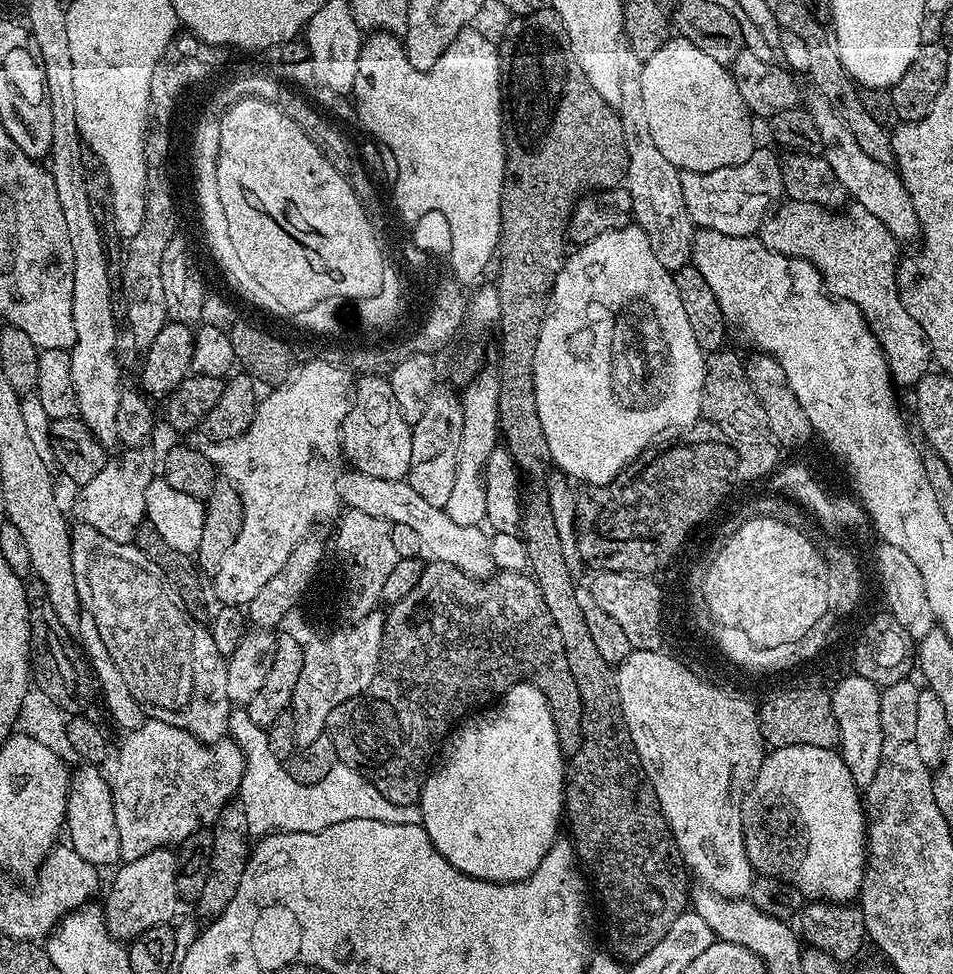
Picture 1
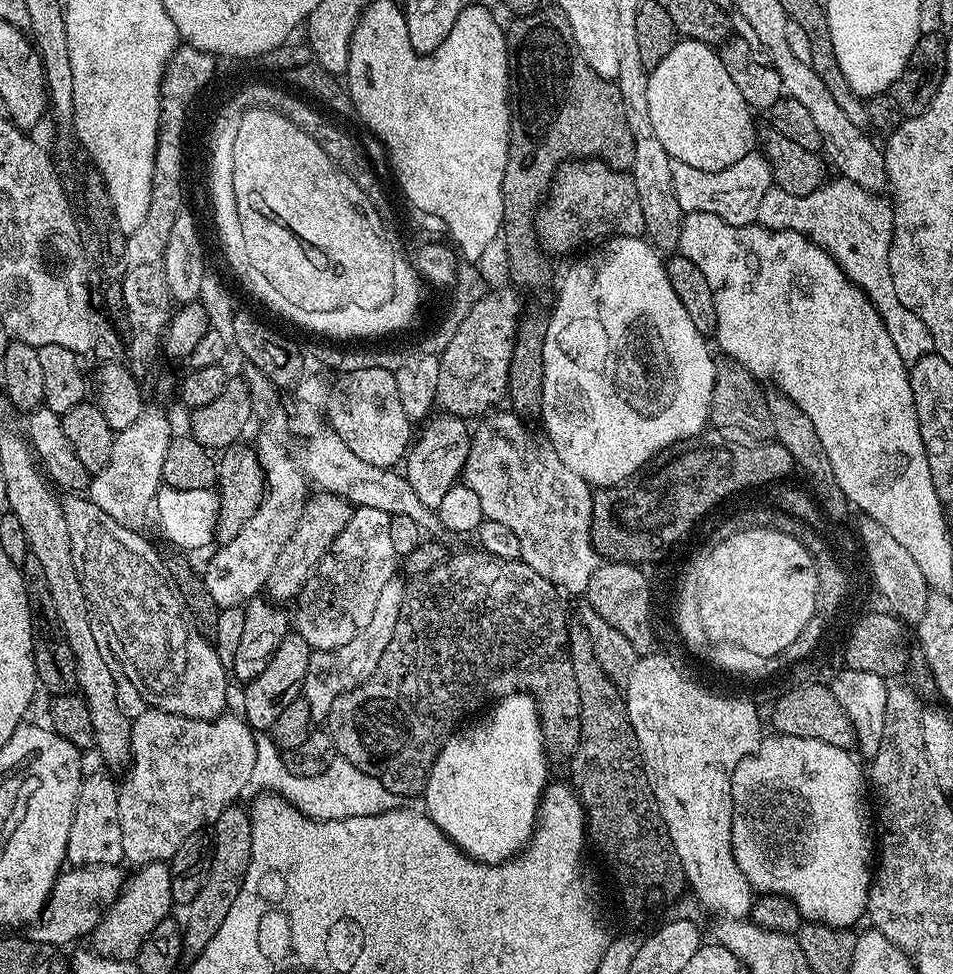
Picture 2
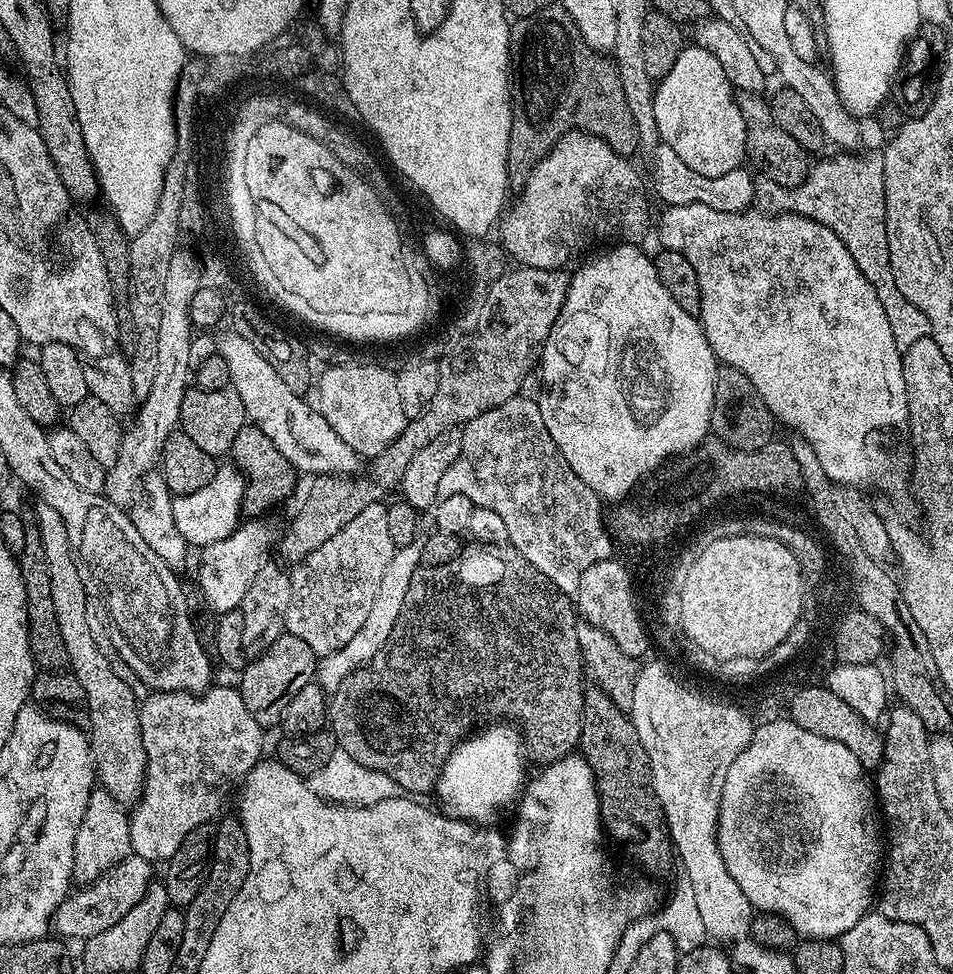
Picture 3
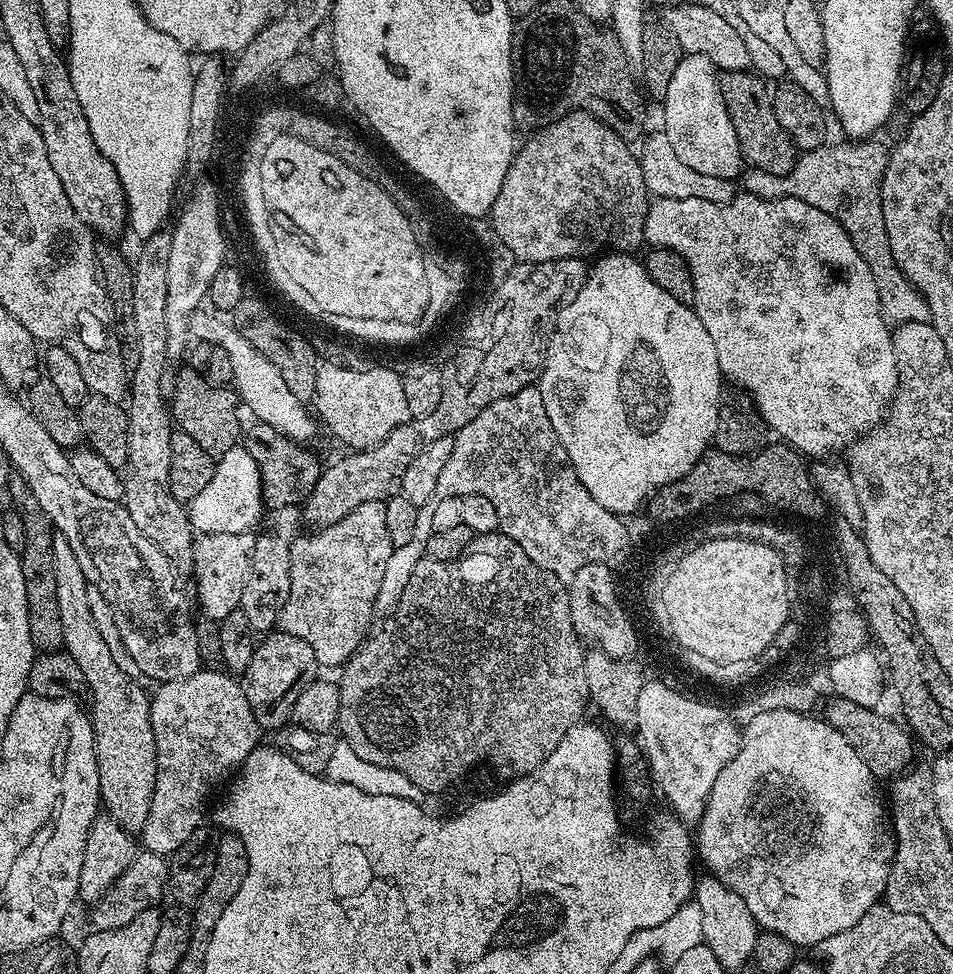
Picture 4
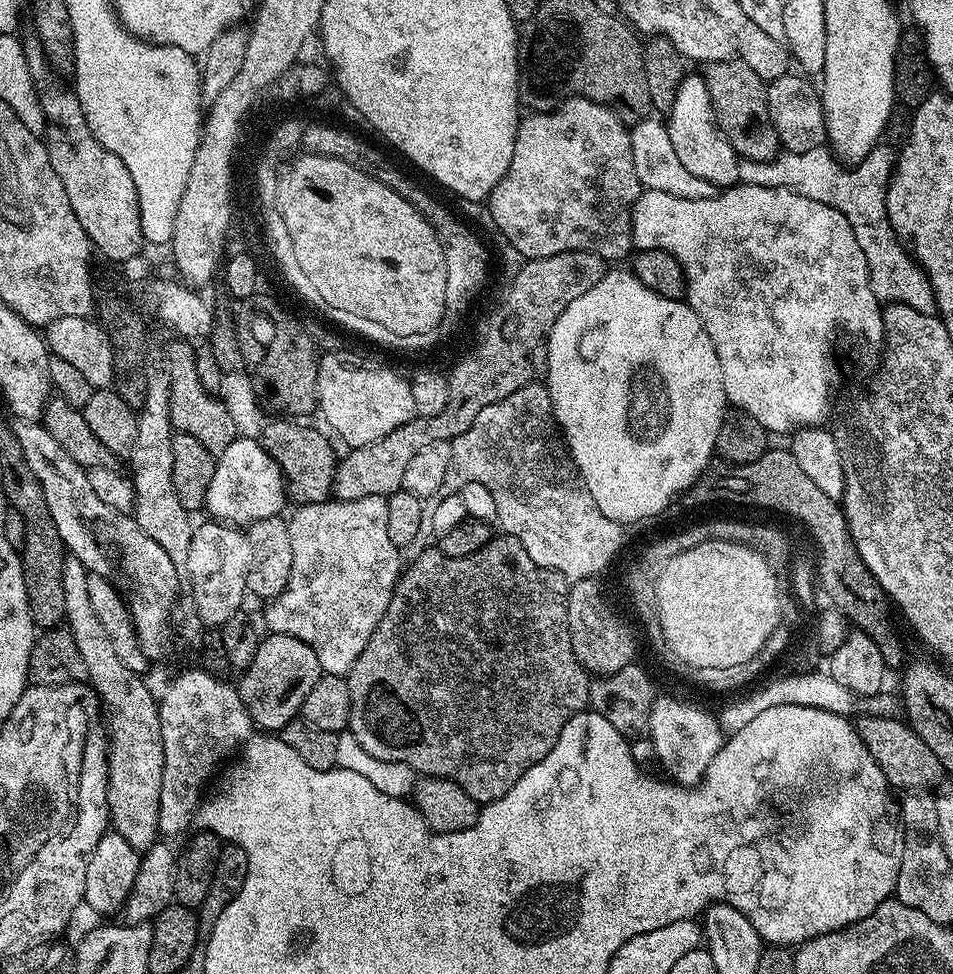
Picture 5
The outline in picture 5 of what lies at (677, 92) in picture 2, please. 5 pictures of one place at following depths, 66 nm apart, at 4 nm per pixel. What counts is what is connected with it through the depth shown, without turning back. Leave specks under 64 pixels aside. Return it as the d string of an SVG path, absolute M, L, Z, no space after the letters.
M685 75L678 86L674 106L666 114L666 123L670 142L674 142L678 159L681 160L682 166L686 166L686 170L690 170L690 174L694 174L694 178L702 178L720 190L730 188L739 181L738 166L741 159L724 137L724 131L716 125L716 112L712 108L703 75Z

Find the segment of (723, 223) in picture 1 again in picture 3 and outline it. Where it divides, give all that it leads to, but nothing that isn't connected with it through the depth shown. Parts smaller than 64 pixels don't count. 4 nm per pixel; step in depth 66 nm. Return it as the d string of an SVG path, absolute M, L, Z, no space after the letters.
M663 142L655 145L656 151L656 192L668 206L690 206L701 204L710 206L710 210L719 212L747 212L753 207L756 198L756 180L747 172L747 167L741 166L730 170L730 174L707 176L698 174L698 170L690 170L670 146Z

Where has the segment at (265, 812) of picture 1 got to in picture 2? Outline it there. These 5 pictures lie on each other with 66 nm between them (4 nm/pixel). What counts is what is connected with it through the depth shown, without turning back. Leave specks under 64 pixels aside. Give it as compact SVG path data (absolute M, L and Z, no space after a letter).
M271 735L256 736L257 758L254 772L250 776L248 788L256 794L279 794L287 803L292 804L299 812L311 820L345 820L355 816L373 816L394 810L398 806L398 798L378 778L370 778L370 774L362 774L358 766L337 758L317 776L295 776L286 770L281 753L272 742Z

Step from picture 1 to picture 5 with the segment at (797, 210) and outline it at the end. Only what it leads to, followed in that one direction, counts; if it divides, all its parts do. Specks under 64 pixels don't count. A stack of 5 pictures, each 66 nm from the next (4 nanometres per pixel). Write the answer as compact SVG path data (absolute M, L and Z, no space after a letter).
M884 142L872 148L864 160L851 166L837 160L827 147L804 153L781 151L779 156L766 162L741 160L738 166L739 183L793 188L795 192L804 192L808 198L814 198L826 206L834 206L844 215L846 222L850 222L854 238L858 238L858 246L862 246L866 254L870 286L880 301L885 305L905 304L919 312L935 313L936 296L928 275L892 231L886 214L886 194L896 157L897 153Z

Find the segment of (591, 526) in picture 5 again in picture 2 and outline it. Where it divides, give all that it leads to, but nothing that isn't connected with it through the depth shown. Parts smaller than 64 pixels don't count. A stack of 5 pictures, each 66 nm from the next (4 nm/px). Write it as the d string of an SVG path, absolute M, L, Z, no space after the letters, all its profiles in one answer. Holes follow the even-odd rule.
M510 410L487 415L473 431L470 454L464 463L462 482L474 491L485 519L510 528L520 544L520 558L532 570L558 578L571 596L587 593L590 576L597 568L588 546L588 523L593 518L592 486L558 457L547 437L535 434L523 417ZM393 578L382 586L382 594L378 598L378 606L374 609L374 618L366 622L366 626L346 646L338 646L334 650L313 651L310 658L310 666L306 666L306 678L304 679L304 691L302 699L308 703L308 709L313 721L327 721L330 706L342 694L354 690L360 684L374 674L386 646L390 646L390 638L394 638L394 626L398 622L398 614L402 610L404 601L405 581Z

